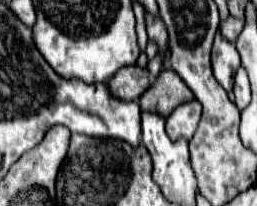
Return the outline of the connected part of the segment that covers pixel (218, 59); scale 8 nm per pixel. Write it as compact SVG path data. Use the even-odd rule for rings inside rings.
M216 32L212 46L212 70L216 80L226 92L232 92L234 72L240 68L240 56L232 42L228 42L220 32Z

